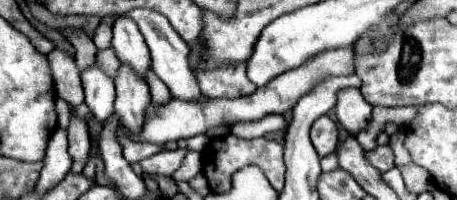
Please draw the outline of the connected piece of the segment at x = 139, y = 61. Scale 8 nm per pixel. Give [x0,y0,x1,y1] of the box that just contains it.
[111,16,151,76]

